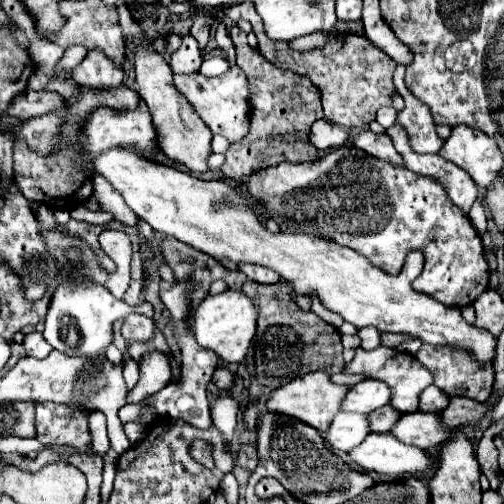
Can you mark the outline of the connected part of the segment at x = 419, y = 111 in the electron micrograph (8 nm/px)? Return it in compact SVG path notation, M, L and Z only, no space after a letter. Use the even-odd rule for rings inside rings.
M397 66L393 74L393 84L397 92L405 100L405 110L399 112L397 122L403 124L409 132L411 146L419 154L437 154L443 146L443 138L437 136L435 132L435 122L431 116L431 110L427 104L417 100L405 86L405 66Z

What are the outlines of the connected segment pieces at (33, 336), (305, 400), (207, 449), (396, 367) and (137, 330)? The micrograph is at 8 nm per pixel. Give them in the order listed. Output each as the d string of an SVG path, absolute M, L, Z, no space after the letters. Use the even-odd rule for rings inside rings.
M31 332L31 334L25 334L25 340L23 340L23 346L27 350L27 356L33 356L33 358L47 358L49 352L53 350L39 332Z
M309 372L307 376L295 378L293 382L277 388L267 402L267 410L281 412L281 414L287 414L287 416L295 416L295 418L303 420L305 424L311 424L319 432L327 432L335 414L341 410L341 402L345 398L347 390L349 390L349 386L333 384L331 376L325 374L325 372Z
M199 440L199 442L195 442L195 444L191 446L191 454L193 454L193 458L199 458L201 464L213 464L211 446L205 444L203 440Z
M379 346L371 352L363 350L363 348L357 348L355 352L355 358L351 364L345 366L343 372L363 372L367 374L369 378L375 378L375 380L381 380L381 382L387 382L391 386L391 406L399 408L403 414L407 412L415 412L419 410L419 394L433 384L433 374L411 354L405 354L405 352L399 352L399 350L393 350L393 348L387 348L387 346Z
M129 314L121 328L121 335L125 338L125 346L129 348L131 342L147 342L155 336L155 324L151 318L141 314Z

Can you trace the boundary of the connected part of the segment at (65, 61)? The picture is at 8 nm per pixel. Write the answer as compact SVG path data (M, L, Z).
M75 44L75 46L69 46L61 58L61 62L57 64L57 68L73 68L75 64L79 64L83 58L87 56L87 48L81 46L81 44Z

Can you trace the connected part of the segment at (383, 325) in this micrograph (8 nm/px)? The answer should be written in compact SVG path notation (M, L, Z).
M107 150L93 160L97 174L105 176L115 190L123 194L125 204L153 230L173 236L215 260L261 264L275 270L281 280L293 286L299 296L317 296L319 302L337 312L345 322L357 328L375 326L381 332L403 332L427 344L451 344L471 350L479 360L495 356L497 340L487 332L467 324L459 308L449 308L411 288L411 282L423 270L421 264L409 266L409 254L401 274L391 276L375 268L359 252L339 246L323 236L309 234L271 234L251 210L247 198L235 194L233 184L225 180L199 180L165 164L155 164L131 150Z

